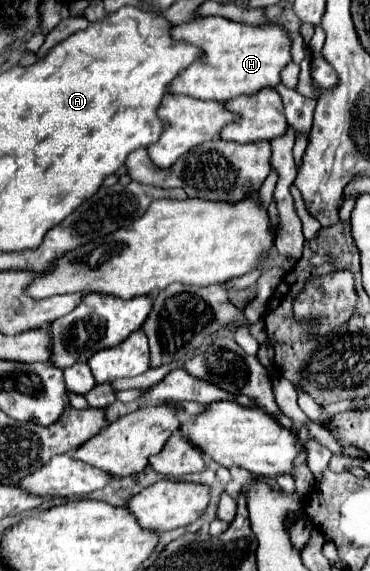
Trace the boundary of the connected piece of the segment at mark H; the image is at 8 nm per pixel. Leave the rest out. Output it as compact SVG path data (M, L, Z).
M205 16L175 26L173 36L199 46L205 52L201 60L195 60L171 82L169 92L173 94L217 102L227 102L237 96L255 96L261 88L281 84L281 70L291 62L291 38L285 28L275 22L249 26L223 16Z

